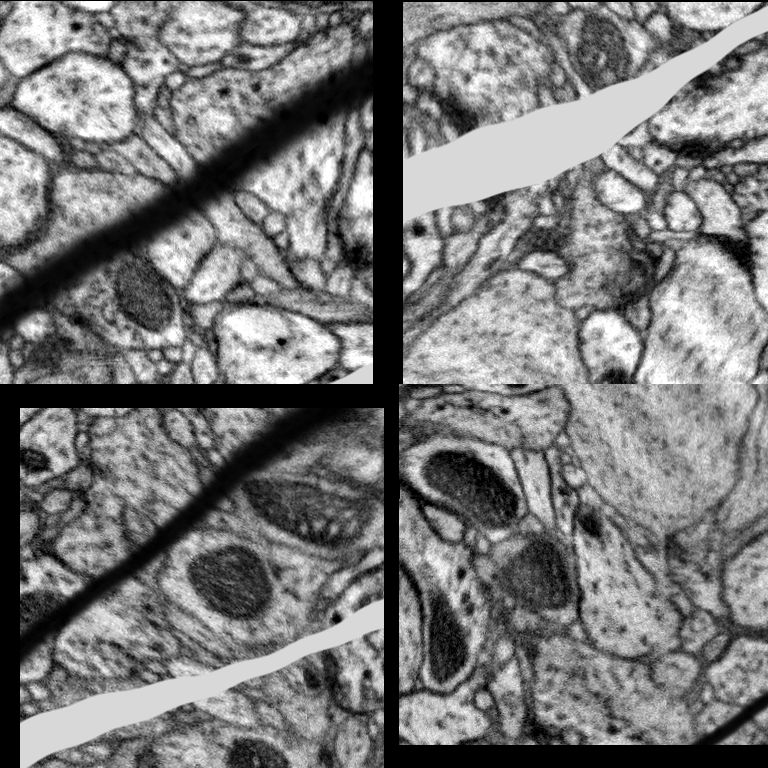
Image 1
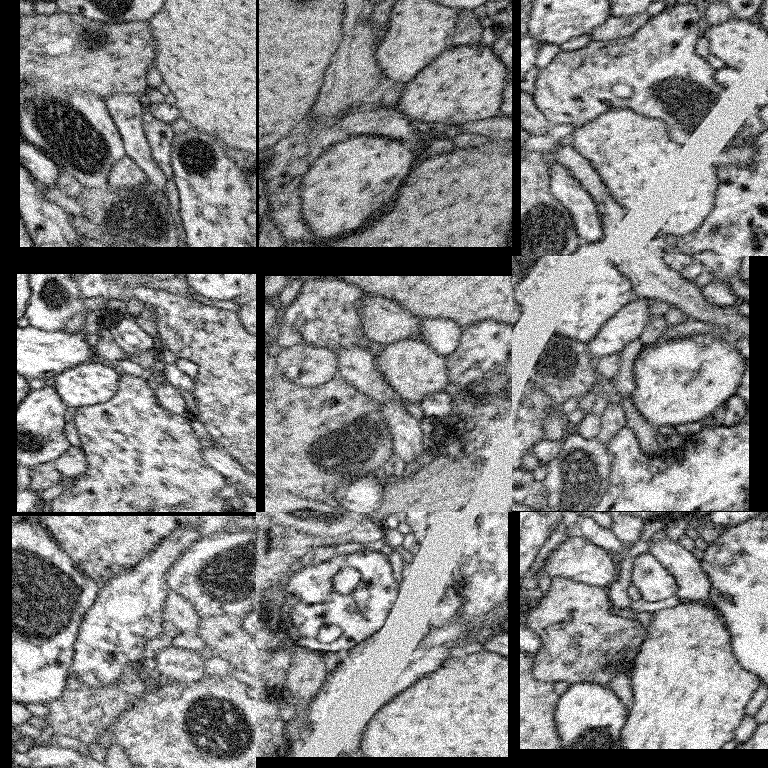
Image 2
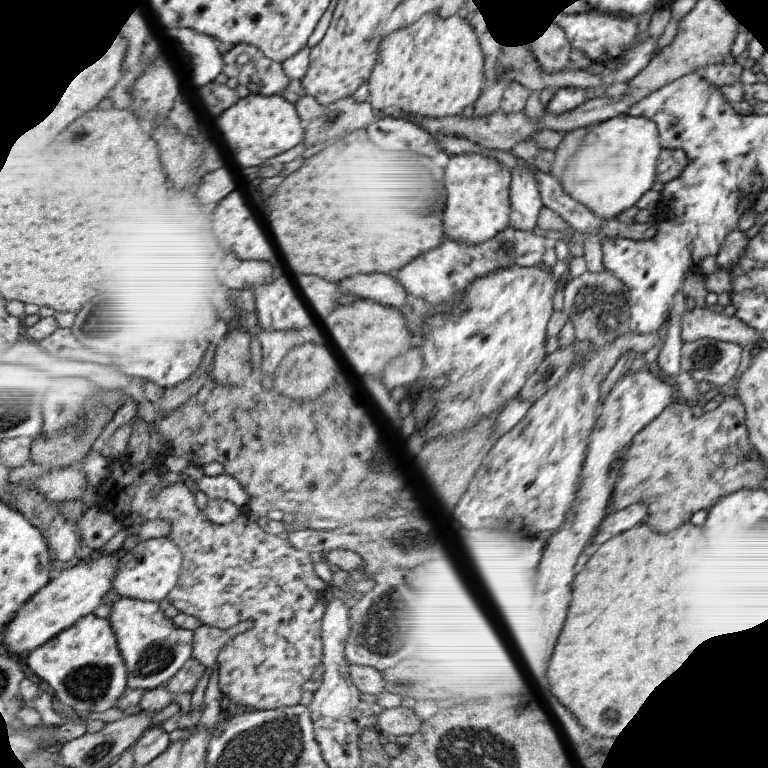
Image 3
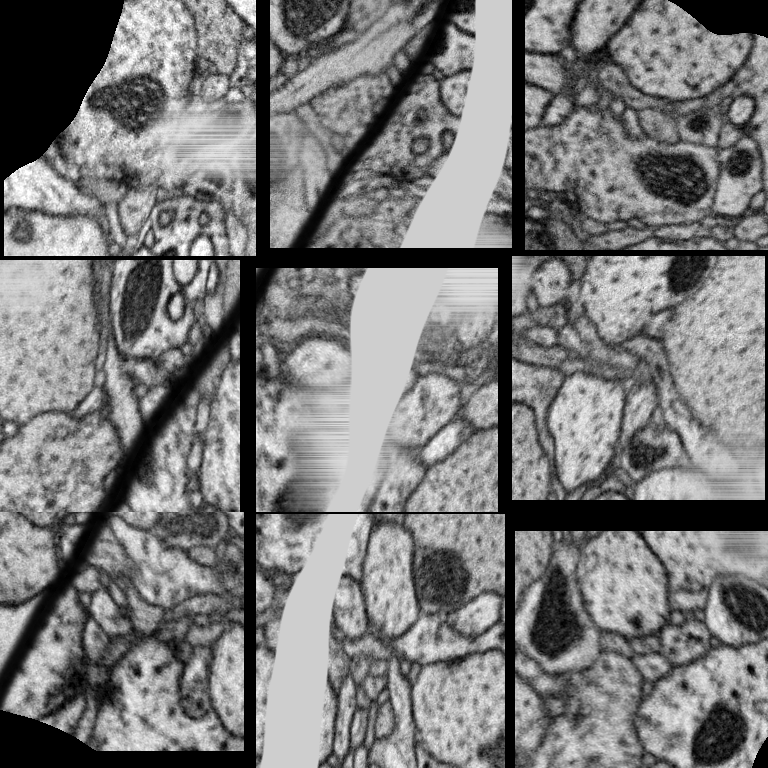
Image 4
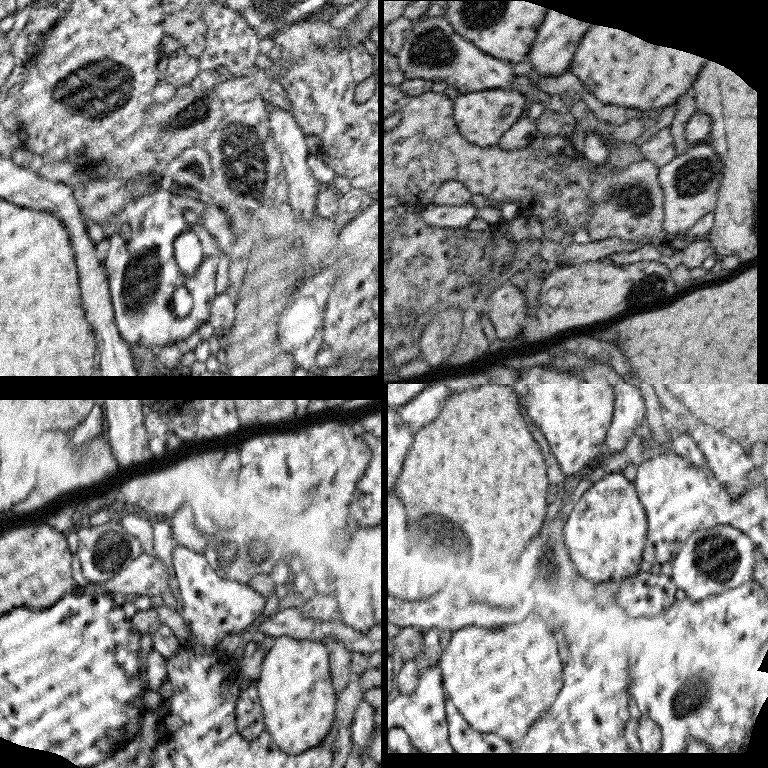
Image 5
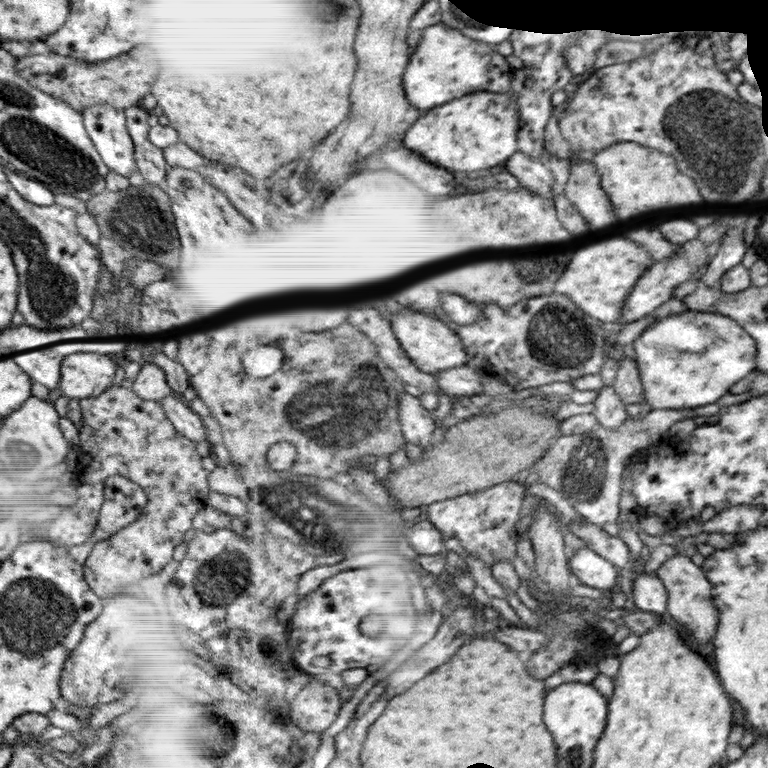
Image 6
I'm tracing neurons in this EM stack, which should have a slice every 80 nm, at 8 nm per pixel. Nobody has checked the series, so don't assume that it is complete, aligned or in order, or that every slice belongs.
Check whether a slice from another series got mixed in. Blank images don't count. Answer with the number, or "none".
none

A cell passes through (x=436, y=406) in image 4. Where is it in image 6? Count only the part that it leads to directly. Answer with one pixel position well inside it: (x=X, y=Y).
(x=431, y=344)

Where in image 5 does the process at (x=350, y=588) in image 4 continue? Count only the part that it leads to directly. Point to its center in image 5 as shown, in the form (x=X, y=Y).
(x=354, y=608)

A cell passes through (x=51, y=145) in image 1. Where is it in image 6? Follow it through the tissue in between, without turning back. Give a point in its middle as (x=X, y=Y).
(x=433, y=179)

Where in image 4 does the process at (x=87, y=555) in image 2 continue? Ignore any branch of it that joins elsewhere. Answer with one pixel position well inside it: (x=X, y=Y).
(x=605, y=172)

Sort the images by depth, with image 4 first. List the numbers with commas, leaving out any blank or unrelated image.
4, 5, 3, 2, 1, 6

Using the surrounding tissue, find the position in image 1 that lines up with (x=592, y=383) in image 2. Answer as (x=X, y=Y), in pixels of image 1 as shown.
(x=180, y=333)

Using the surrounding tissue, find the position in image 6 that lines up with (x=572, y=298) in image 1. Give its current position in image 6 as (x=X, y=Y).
(x=537, y=673)

